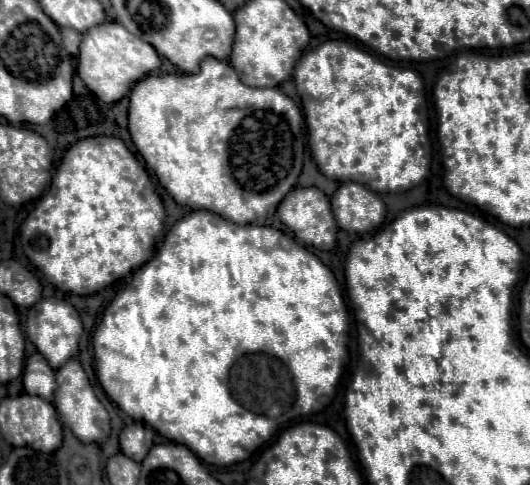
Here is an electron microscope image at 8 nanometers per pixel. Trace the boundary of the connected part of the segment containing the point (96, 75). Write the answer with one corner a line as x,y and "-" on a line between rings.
103,22
83,34
77,74
81,76
85,86
93,94
97,94
99,100
103,100
107,104
119,102
131,90
131,86
135,82
139,82
147,74
155,72
159,66
161,66
161,58
153,50
153,46
149,46
147,42
141,42
141,38
129,34
119,22

